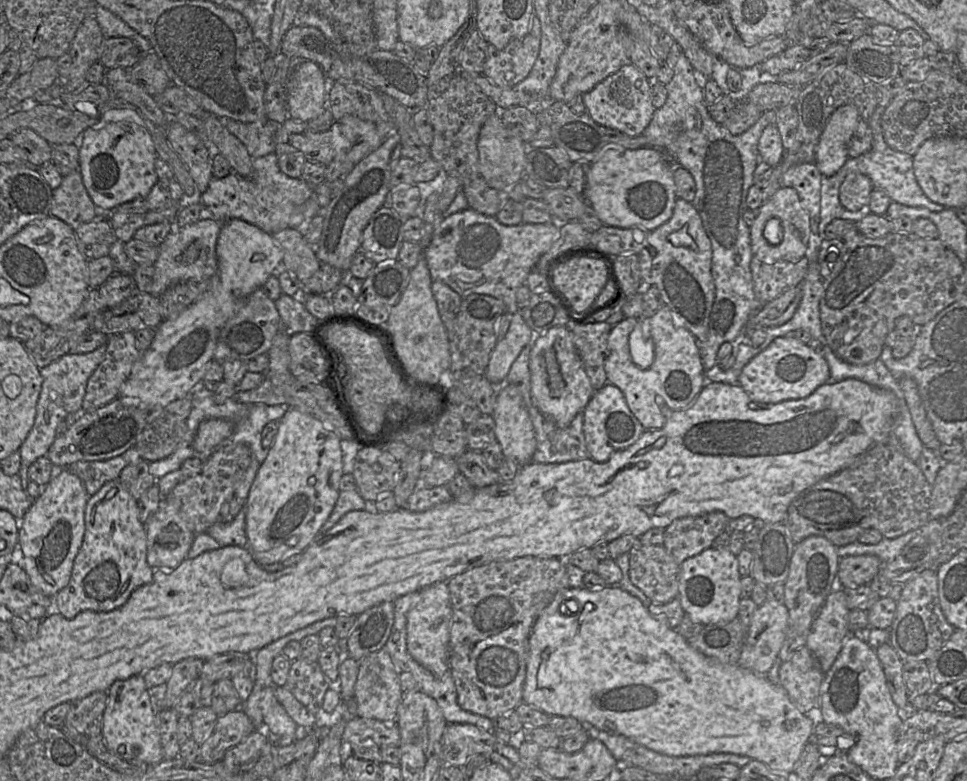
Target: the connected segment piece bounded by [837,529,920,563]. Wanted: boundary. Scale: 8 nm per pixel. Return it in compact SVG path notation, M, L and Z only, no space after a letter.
M920 529L910 531L894 539L883 539L878 544L862 544L858 541L848 545L838 547L837 553L840 558L846 556L875 555L883 563L893 561L902 551L902 549L917 535L920 535Z

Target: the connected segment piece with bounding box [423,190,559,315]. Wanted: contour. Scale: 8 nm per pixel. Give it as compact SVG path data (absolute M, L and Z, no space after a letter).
M460 190L443 213L444 219L434 229L431 243L423 249L432 282L441 281L462 298L484 294L502 300L510 315L519 312L517 291L526 283L540 257L559 237L559 223L501 224L496 217L483 215L468 208Z

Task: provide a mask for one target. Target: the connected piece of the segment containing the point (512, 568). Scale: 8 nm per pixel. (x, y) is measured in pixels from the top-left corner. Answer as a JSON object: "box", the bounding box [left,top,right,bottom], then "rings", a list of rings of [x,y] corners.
{"box":[447,556,570,720],"rings":[[[532,556],[494,561],[453,576],[447,585],[452,610],[448,659],[457,690],[457,702],[463,710],[491,720],[510,713],[523,703],[528,640],[532,627],[555,594],[561,589],[570,588],[565,561]]]}

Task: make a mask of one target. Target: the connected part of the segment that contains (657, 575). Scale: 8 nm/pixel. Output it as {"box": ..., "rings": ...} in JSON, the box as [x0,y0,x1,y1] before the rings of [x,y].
{"box":[628,545,680,603],"rings":[[[663,545],[635,546],[628,554],[631,583],[652,603],[678,598],[680,566]]]}

